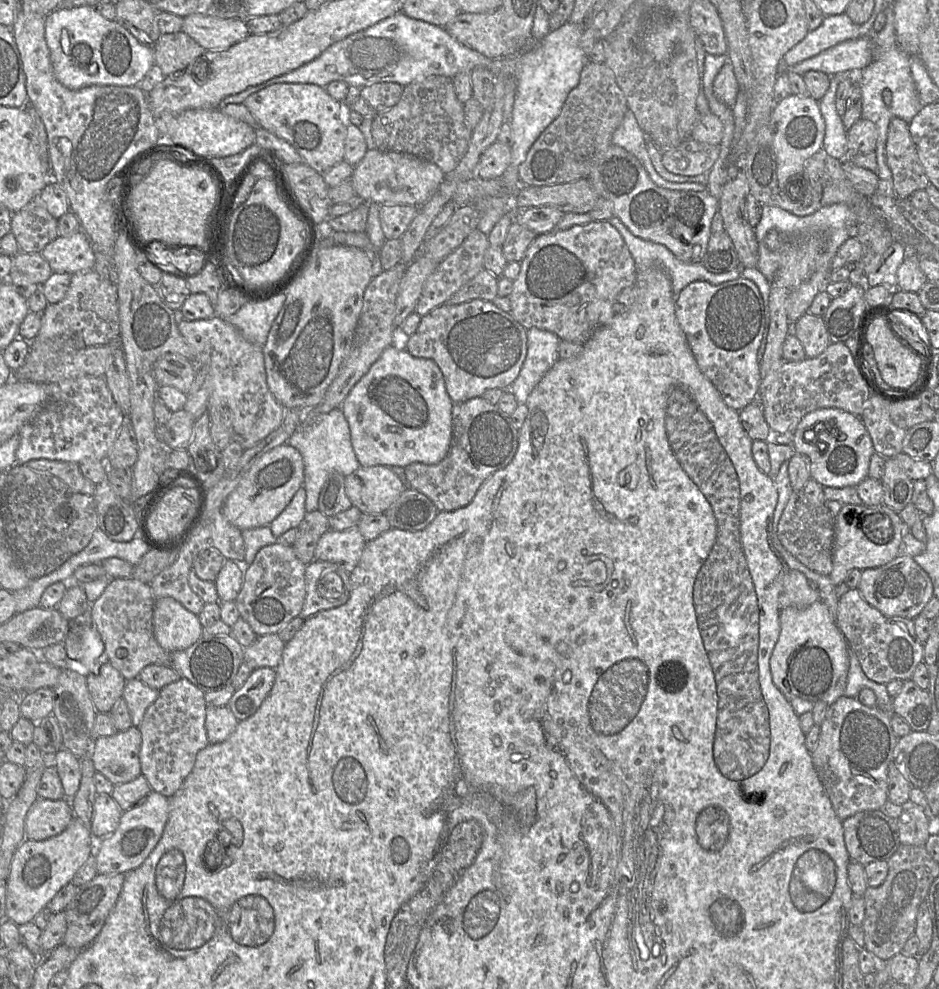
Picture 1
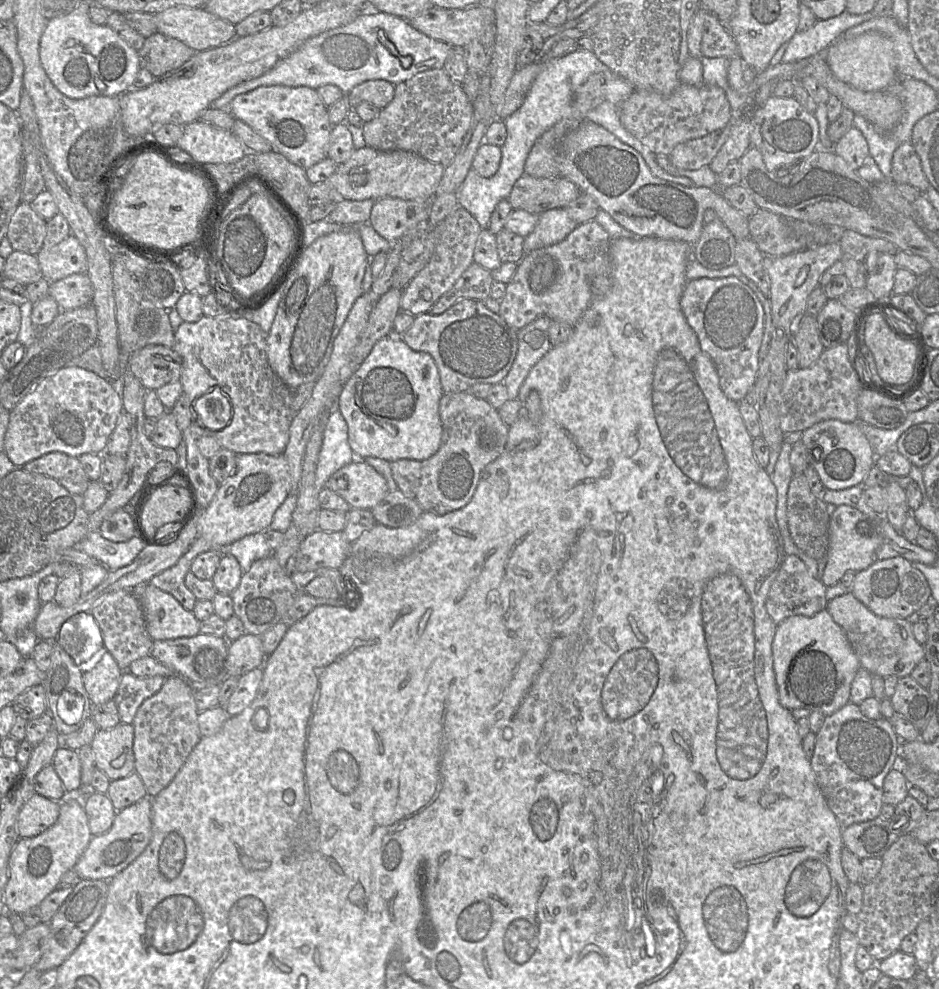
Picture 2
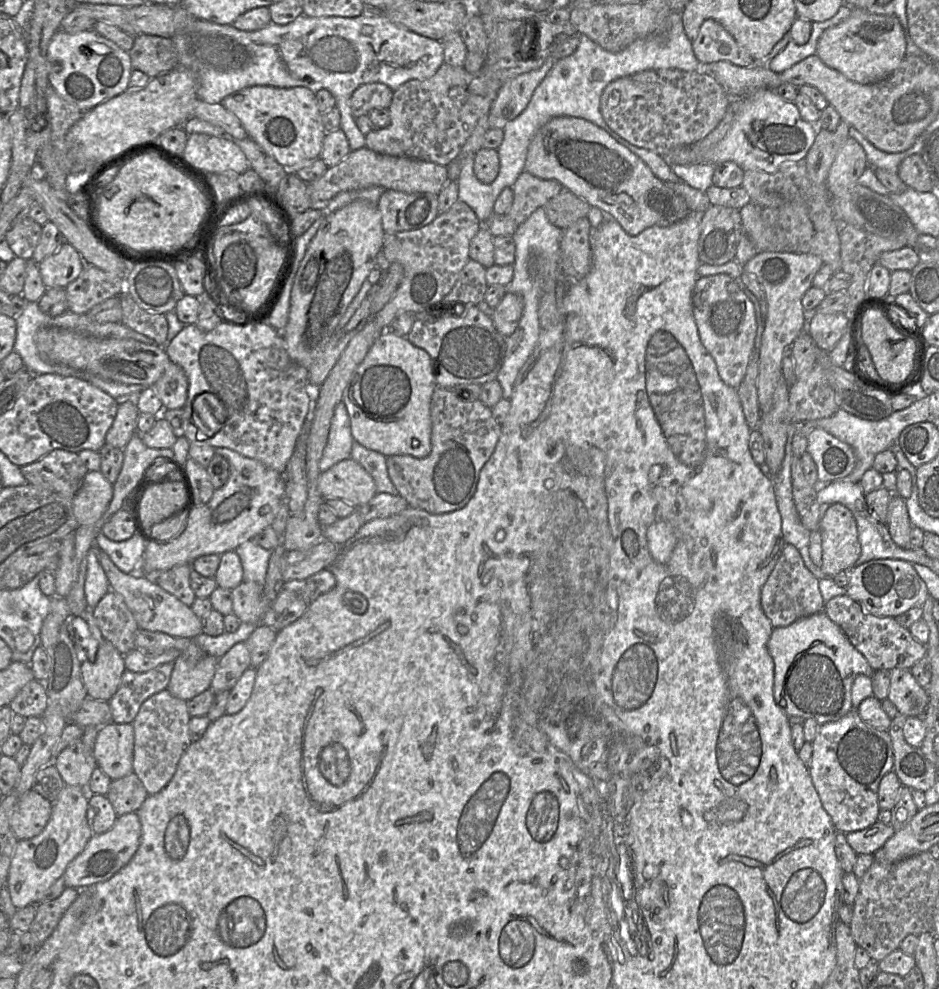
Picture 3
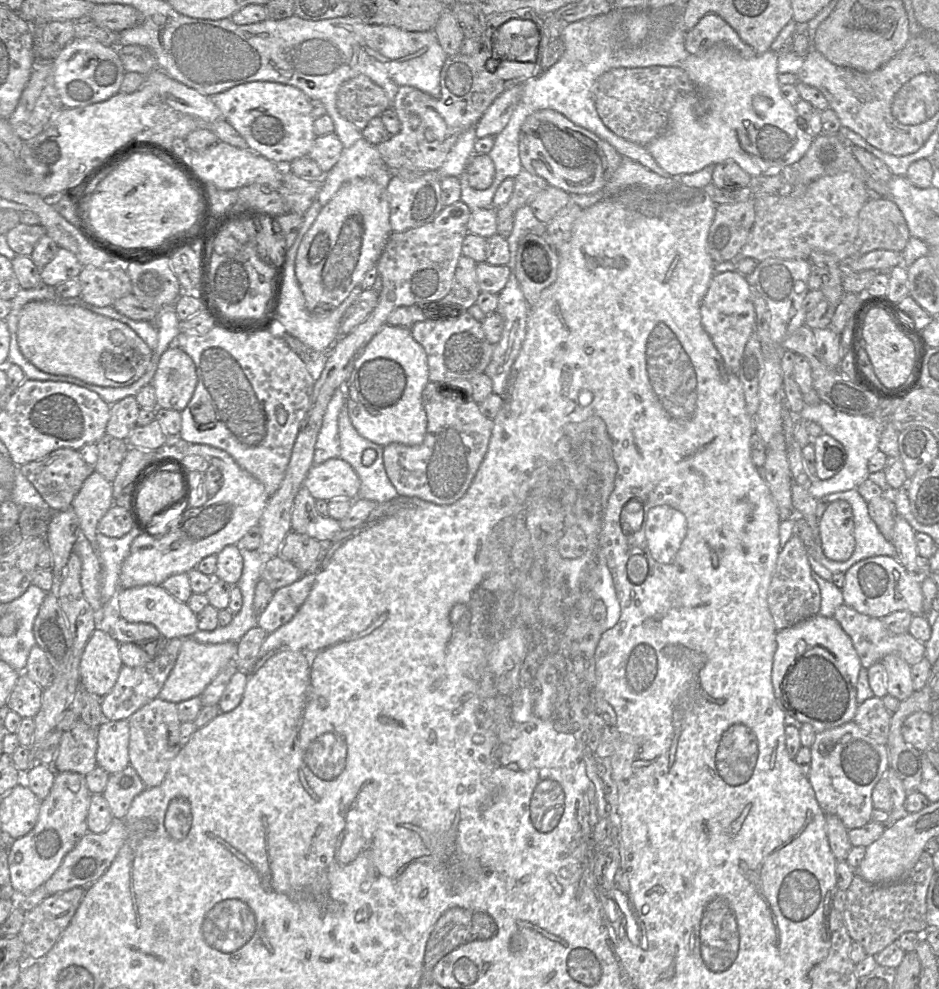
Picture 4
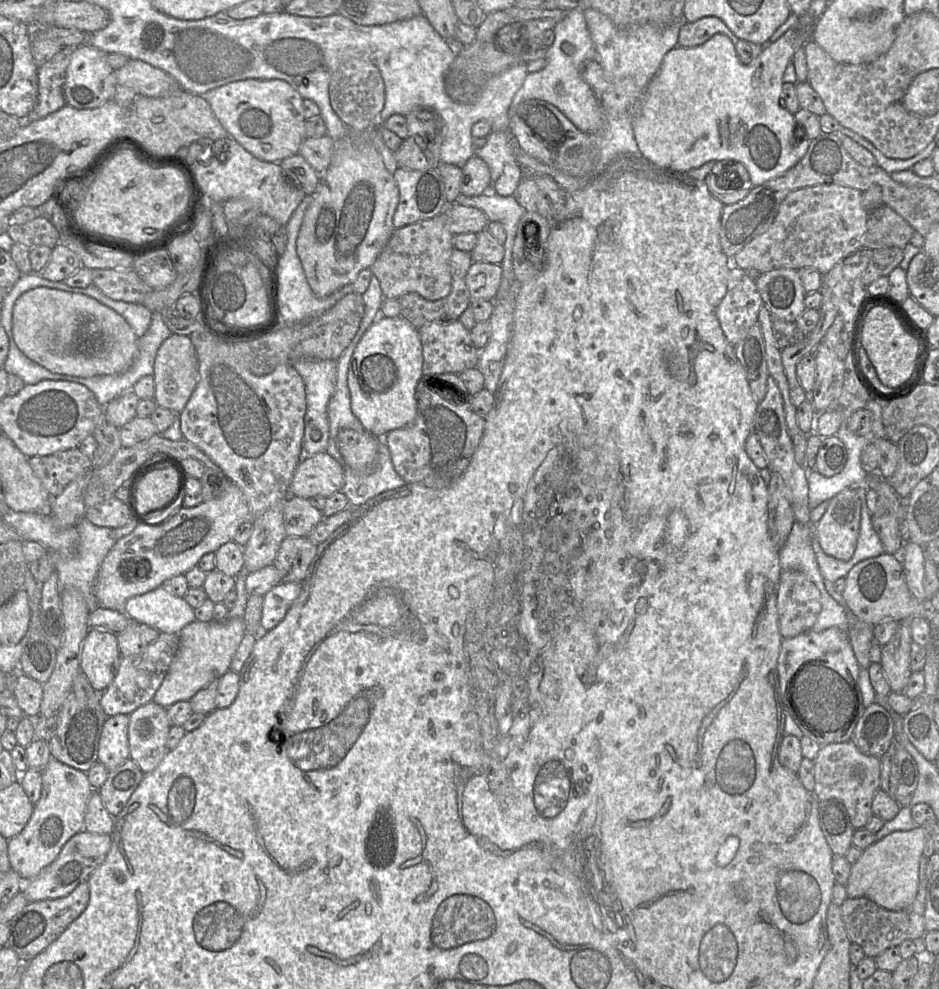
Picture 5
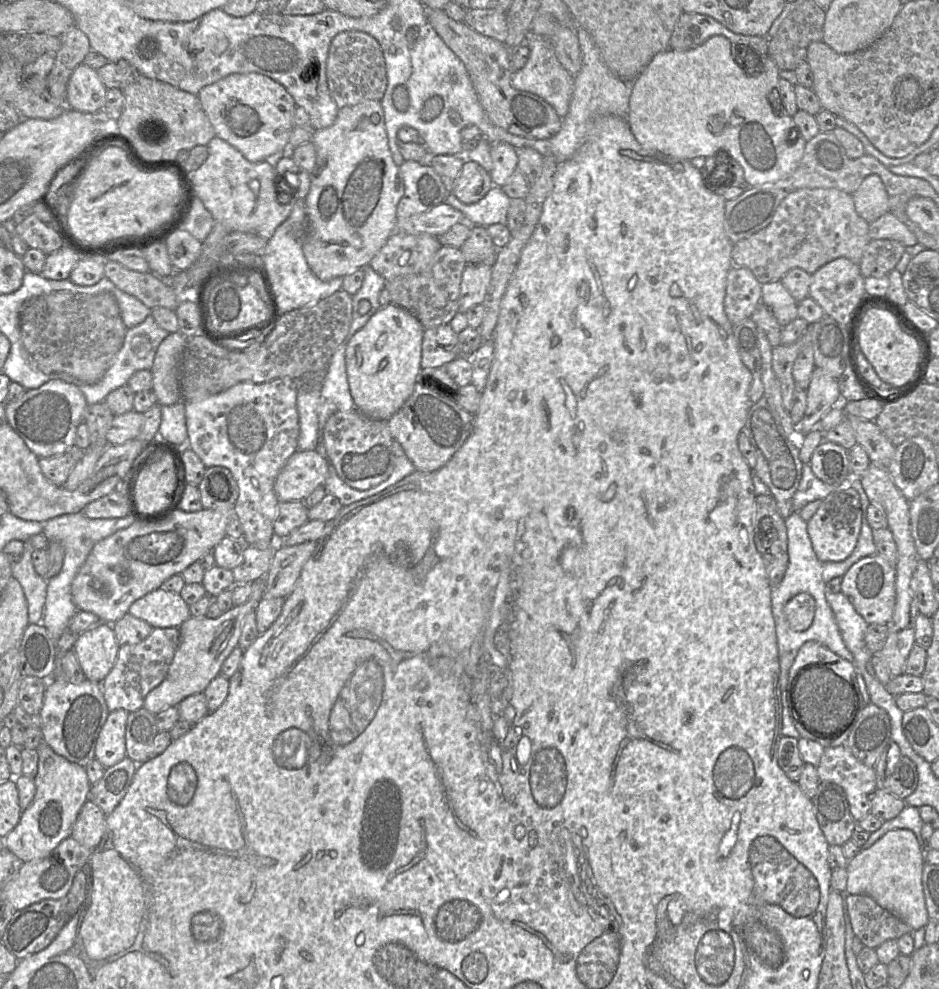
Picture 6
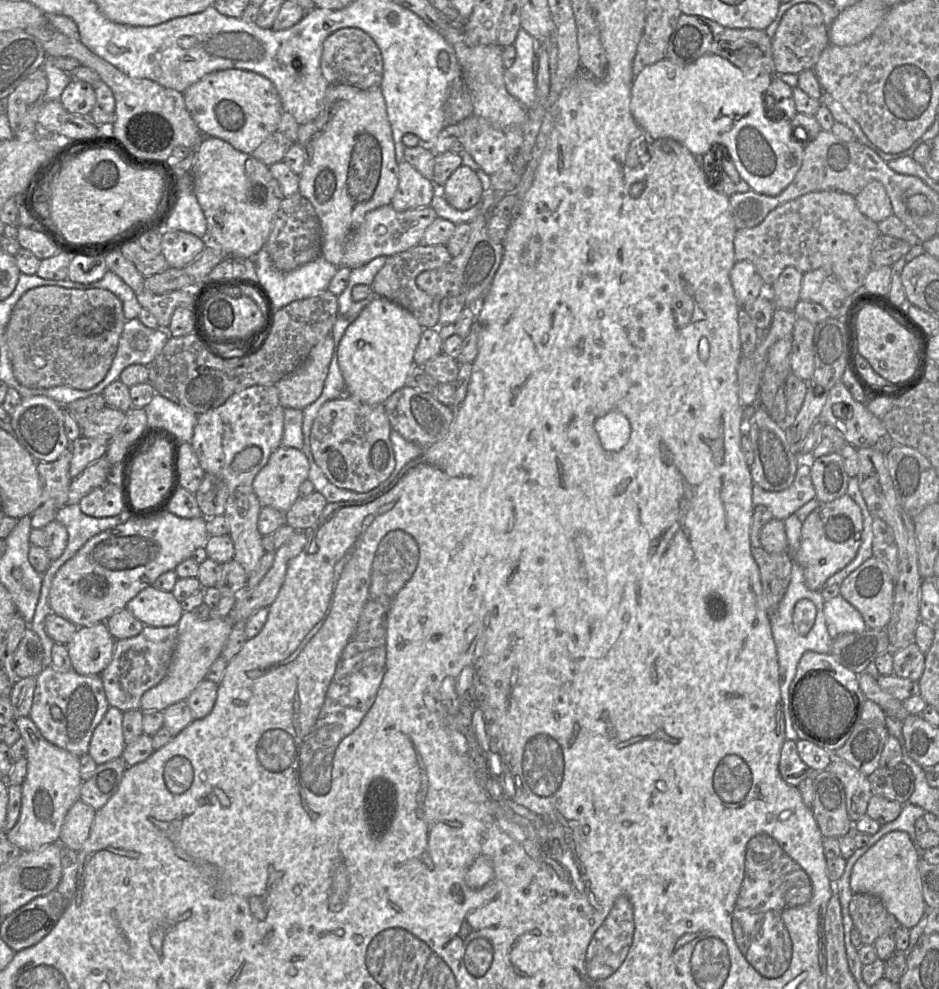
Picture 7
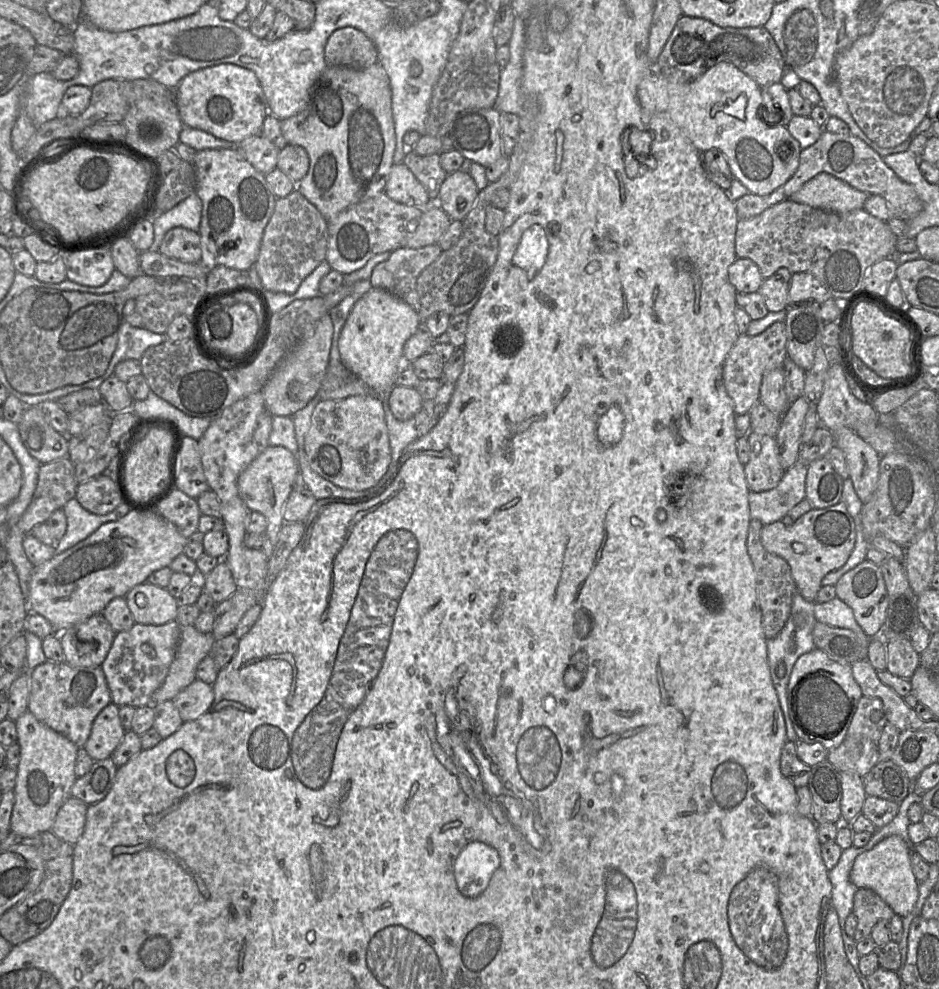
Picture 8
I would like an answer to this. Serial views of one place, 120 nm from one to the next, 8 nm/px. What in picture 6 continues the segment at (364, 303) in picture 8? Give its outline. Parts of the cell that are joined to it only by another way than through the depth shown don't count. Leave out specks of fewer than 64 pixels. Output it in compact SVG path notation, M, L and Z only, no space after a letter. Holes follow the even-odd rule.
M395 304L380 307L350 339L345 353L346 372L354 404L372 419L388 421L411 396L421 370L424 327Z

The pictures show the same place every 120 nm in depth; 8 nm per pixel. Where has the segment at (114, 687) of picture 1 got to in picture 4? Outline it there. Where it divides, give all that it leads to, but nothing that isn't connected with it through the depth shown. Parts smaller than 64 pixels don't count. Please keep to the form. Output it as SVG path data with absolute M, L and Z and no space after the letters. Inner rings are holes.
M95 629L80 661L80 687L99 697L114 687L123 666L120 643L101 629Z

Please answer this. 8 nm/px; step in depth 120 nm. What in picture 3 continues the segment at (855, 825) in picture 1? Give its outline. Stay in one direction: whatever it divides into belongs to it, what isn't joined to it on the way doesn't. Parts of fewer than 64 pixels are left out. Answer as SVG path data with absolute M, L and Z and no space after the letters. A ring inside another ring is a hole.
M877 821L865 829L845 834L848 844L857 854L873 855L895 832L891 824Z

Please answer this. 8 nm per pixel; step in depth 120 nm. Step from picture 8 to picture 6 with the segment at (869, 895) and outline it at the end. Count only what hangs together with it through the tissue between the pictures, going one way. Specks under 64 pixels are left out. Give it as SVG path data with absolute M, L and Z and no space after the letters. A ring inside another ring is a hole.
M866 894L847 895L847 913L854 935L864 946L876 949L883 942L912 933L901 919L882 908Z

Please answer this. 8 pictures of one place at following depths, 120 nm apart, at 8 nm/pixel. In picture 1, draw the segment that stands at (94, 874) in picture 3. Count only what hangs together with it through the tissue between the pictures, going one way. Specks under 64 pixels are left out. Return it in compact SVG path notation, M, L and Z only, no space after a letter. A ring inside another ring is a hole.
M153 790L135 807L123 812L116 831L95 844L97 874L126 874L138 868L161 839L168 815L168 798Z

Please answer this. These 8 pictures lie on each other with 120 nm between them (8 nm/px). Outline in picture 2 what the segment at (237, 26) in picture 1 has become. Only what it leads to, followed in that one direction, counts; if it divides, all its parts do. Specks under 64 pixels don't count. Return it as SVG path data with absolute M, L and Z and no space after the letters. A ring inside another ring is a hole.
M176 6L154 15L157 32L176 38L197 52L236 38L235 25L204 8Z

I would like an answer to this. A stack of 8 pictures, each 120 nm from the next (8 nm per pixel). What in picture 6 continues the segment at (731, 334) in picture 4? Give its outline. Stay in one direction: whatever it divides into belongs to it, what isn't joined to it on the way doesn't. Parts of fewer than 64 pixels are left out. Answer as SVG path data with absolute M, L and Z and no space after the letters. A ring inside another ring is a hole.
M732 266L727 275L724 311L733 326L751 318L761 303L762 284L750 269Z

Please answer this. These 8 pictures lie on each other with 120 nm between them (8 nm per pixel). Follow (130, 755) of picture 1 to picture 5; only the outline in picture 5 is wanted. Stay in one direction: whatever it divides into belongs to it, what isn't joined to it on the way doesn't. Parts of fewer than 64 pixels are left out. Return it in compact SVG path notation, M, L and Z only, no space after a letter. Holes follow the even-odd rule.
M117 714L106 718L102 727L98 762L108 771L123 764L130 757L128 742L129 715Z

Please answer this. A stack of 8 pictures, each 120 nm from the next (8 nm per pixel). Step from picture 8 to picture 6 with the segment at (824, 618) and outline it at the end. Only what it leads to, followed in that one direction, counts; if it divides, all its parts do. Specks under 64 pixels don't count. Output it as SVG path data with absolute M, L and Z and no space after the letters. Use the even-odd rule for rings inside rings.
M827 592L826 601L834 614L843 642L854 657L858 686L865 703L869 704L871 700L866 683L858 672L858 669L865 667L872 658L866 650L864 641L865 631L869 624L842 592L836 594Z

